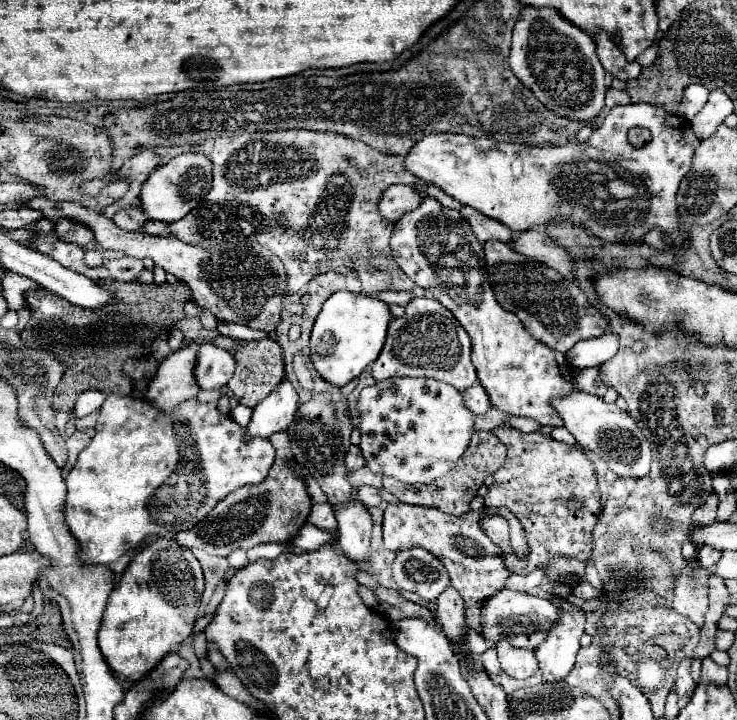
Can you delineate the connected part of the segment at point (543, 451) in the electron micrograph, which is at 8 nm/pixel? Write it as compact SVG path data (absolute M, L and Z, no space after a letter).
M509 425L493 431L507 447L505 465L495 471L495 483L485 495L487 507L507 507L523 525L529 539L529 557L519 559L505 551L511 573L527 575L535 567L547 569L553 557L575 557L587 561L593 551L593 525L601 513L601 491L591 459L579 449L559 443L543 433L523 433Z

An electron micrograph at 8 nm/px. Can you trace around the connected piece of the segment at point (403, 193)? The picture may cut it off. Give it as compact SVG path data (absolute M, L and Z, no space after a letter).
M391 185L381 201L379 201L379 213L381 217L389 219L391 223L399 221L405 213L415 211L421 201L425 199L423 193L417 193L415 187L407 187L407 185Z

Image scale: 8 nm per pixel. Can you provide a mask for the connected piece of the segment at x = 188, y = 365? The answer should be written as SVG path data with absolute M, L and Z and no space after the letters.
M193 341L187 347L173 351L161 361L155 379L149 383L147 401L163 413L173 411L179 403L197 397L201 391L195 381L195 365L199 347L207 341Z

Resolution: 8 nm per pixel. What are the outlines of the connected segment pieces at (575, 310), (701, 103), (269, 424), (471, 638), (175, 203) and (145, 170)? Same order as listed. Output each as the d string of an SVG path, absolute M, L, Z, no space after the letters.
M489 241L483 245L483 251L489 281L499 305L505 311L513 311L537 341L555 351L567 353L577 341L601 337L605 333L609 319L587 301L585 293L575 285L575 281L569 281L557 271L527 259L505 243Z
M701 85L687 87L685 95L683 95L683 101L681 101L681 107L677 109L677 115L691 121L705 107L707 97L709 97L709 91L705 87L701 87Z
M289 377L281 379L271 395L255 407L251 423L247 425L249 437L271 437L277 431L285 431L293 421L297 405L297 391Z
M467 628L467 637L465 645L473 655L481 655L488 648L488 644L480 634L471 628Z
M185 153L169 163L161 165L151 173L147 183L141 189L141 203L145 215L149 215L151 221L163 221L163 223L173 223L185 217L199 201L205 199L207 191L211 189L213 181L213 163L209 157L199 155L199 153Z
M145 149L139 155L131 157L123 169L119 169L119 177L139 177L149 175L159 165L159 153L155 149Z

